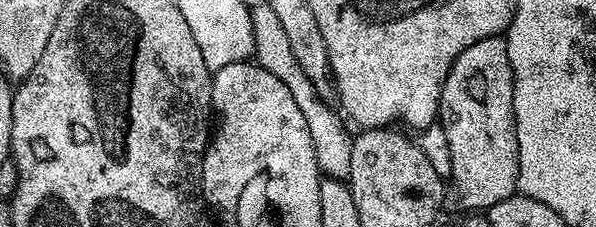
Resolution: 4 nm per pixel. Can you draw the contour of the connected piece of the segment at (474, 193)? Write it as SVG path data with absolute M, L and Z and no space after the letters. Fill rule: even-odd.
M503 37L482 39L477 41L477 45L469 45L447 72L439 102L438 122L443 124L449 137L449 151L453 153L450 178L455 179L460 193L471 199L472 208L482 208L483 199L493 204L516 194L519 146L513 113L514 88L515 74L507 56L507 41Z

